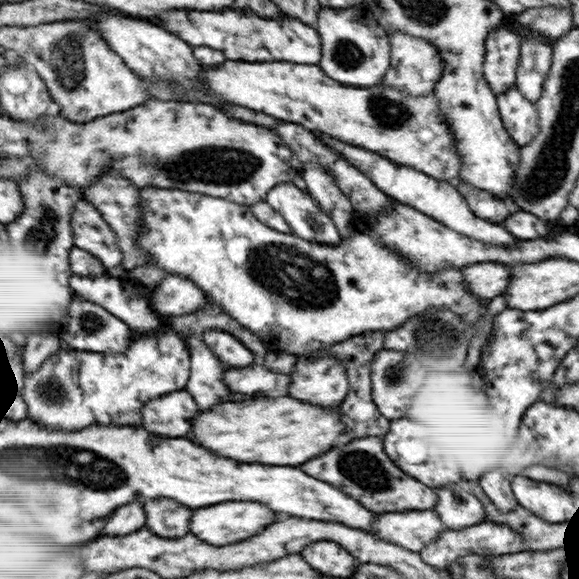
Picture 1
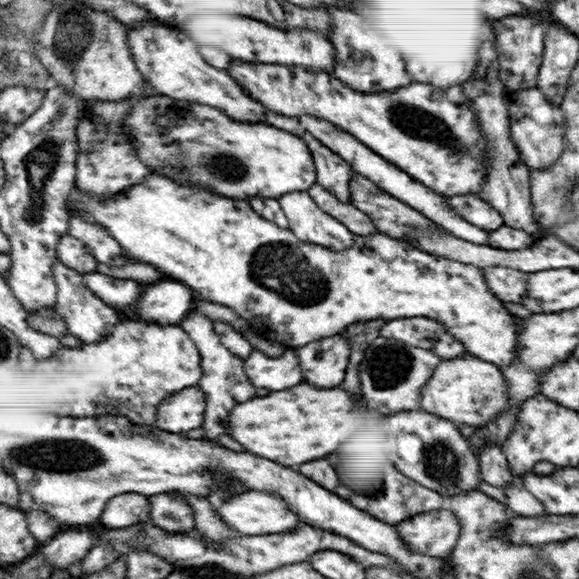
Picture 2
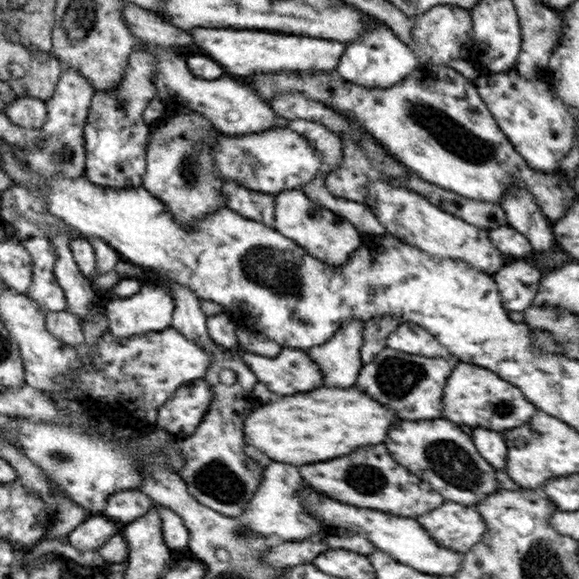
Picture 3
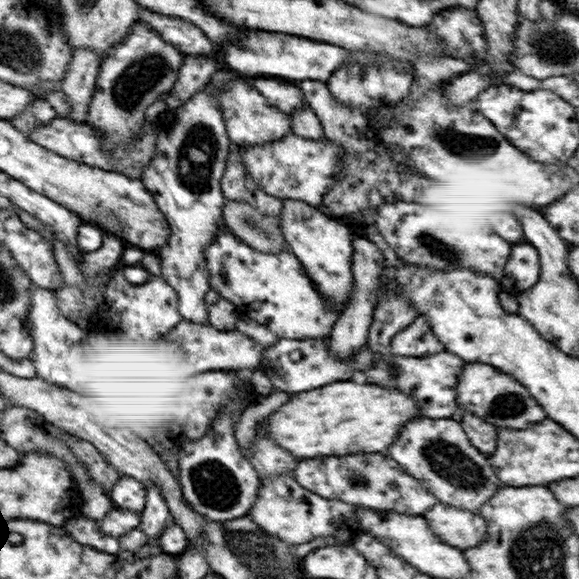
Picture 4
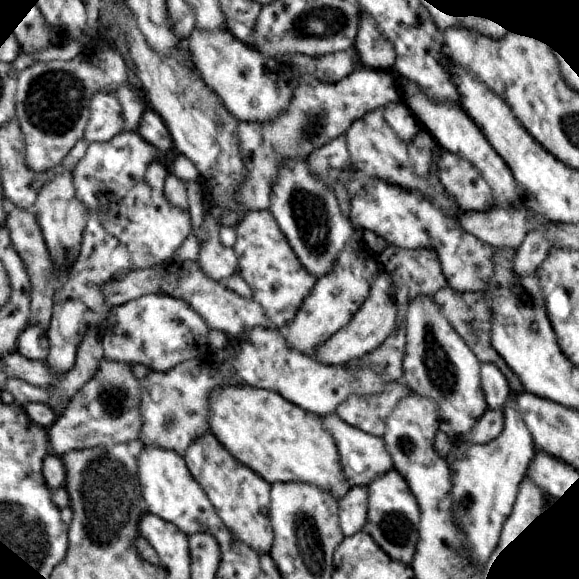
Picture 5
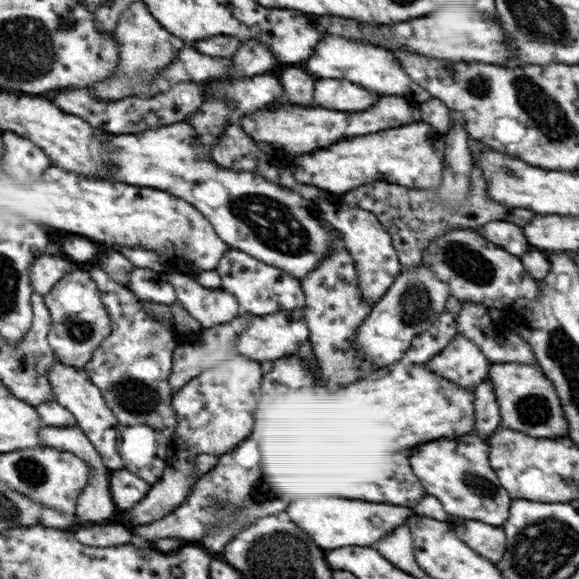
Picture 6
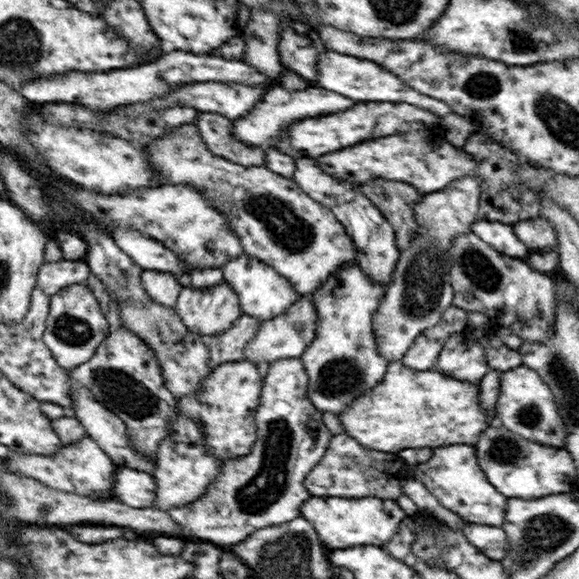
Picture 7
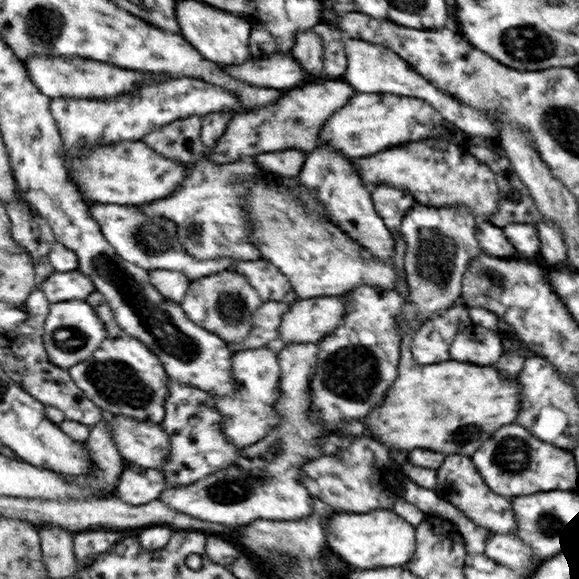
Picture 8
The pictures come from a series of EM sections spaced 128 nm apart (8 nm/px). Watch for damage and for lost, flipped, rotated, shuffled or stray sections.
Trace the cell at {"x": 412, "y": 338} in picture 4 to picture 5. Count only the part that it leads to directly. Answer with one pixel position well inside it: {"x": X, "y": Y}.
{"x": 369, "y": 414}

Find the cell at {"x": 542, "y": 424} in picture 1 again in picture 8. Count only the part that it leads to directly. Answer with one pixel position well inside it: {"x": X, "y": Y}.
{"x": 511, "y": 461}

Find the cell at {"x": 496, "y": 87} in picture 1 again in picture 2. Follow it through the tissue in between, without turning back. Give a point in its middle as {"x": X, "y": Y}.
{"x": 521, "y": 39}

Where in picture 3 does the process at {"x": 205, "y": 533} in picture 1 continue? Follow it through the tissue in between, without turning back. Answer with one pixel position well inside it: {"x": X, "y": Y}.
{"x": 278, "y": 509}

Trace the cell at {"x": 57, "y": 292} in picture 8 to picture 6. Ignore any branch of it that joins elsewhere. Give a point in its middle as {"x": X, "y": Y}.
{"x": 48, "y": 272}

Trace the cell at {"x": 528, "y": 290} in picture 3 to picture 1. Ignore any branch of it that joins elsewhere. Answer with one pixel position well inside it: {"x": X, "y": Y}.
{"x": 488, "y": 279}

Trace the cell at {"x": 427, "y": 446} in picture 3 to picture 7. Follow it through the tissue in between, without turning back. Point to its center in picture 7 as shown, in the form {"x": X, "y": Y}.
{"x": 453, "y": 476}

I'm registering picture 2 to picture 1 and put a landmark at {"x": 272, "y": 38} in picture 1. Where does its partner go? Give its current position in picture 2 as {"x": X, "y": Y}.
{"x": 276, "y": 37}

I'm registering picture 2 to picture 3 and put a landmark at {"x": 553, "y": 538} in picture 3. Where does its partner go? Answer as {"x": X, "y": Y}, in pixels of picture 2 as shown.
{"x": 540, "y": 541}

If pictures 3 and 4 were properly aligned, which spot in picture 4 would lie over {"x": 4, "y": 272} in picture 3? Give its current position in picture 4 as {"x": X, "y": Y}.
{"x": 11, "y": 256}

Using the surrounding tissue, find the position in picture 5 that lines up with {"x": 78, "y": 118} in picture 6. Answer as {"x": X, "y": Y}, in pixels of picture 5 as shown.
{"x": 233, "y": 23}

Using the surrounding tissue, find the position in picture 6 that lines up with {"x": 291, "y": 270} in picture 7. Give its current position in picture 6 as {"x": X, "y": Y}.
{"x": 291, "y": 271}

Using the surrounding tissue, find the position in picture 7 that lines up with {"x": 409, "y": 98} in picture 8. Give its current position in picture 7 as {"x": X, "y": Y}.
{"x": 401, "y": 103}

